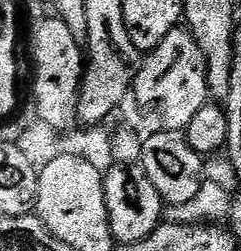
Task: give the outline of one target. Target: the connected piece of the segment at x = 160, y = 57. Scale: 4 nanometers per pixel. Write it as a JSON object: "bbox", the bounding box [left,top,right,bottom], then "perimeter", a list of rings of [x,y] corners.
{"bbox":[132,26,211,132],"perimeter":[[[185,26],[173,28],[160,46],[145,57],[142,69],[132,80],[132,100],[151,112],[167,132],[182,132],[211,99],[208,90],[208,62],[204,50]]]}

